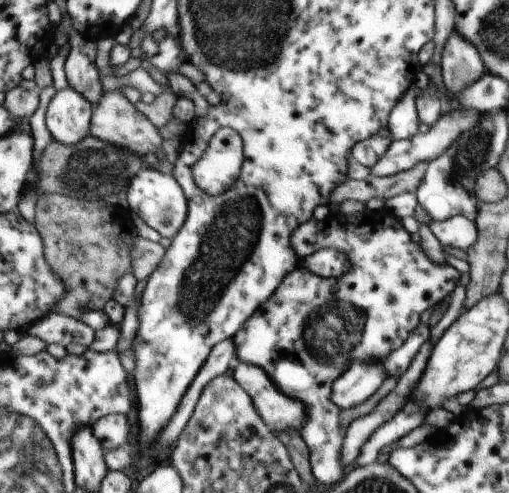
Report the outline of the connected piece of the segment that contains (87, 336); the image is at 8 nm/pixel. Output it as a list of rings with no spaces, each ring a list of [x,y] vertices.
[[[52,311],[37,321],[32,327],[26,329],[27,333],[44,339],[46,343],[70,345],[79,343],[90,349],[97,336],[97,331],[78,318]]]

